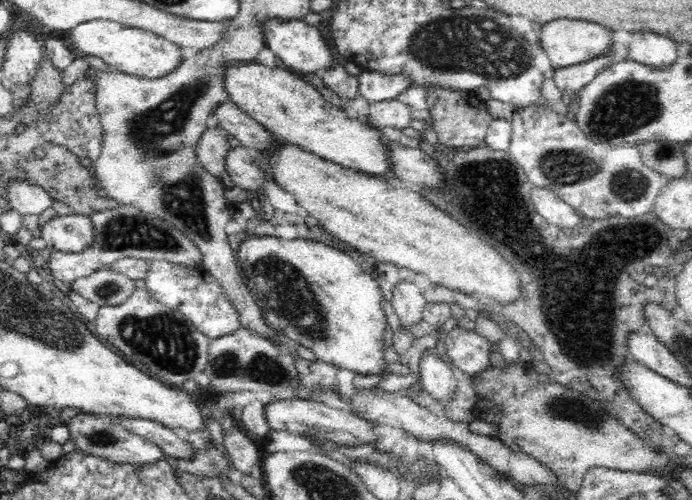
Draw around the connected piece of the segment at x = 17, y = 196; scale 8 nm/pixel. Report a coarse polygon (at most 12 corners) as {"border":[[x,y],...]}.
{"border":[[10,179],[7,200],[22,216],[52,206],[50,192],[40,186]]}

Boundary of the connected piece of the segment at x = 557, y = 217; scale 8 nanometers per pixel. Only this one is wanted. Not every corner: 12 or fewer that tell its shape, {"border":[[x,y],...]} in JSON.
{"border":[[533,187],[537,213],[569,232],[581,225],[581,215],[553,190]]}

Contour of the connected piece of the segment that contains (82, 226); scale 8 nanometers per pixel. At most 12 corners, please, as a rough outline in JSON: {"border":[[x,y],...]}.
{"border":[[53,217],[37,234],[51,251],[82,252],[94,242],[90,217]]}

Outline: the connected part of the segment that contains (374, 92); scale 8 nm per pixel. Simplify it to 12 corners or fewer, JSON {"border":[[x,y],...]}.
{"border":[[363,71],[359,94],[368,102],[396,99],[419,86],[406,73]]}

